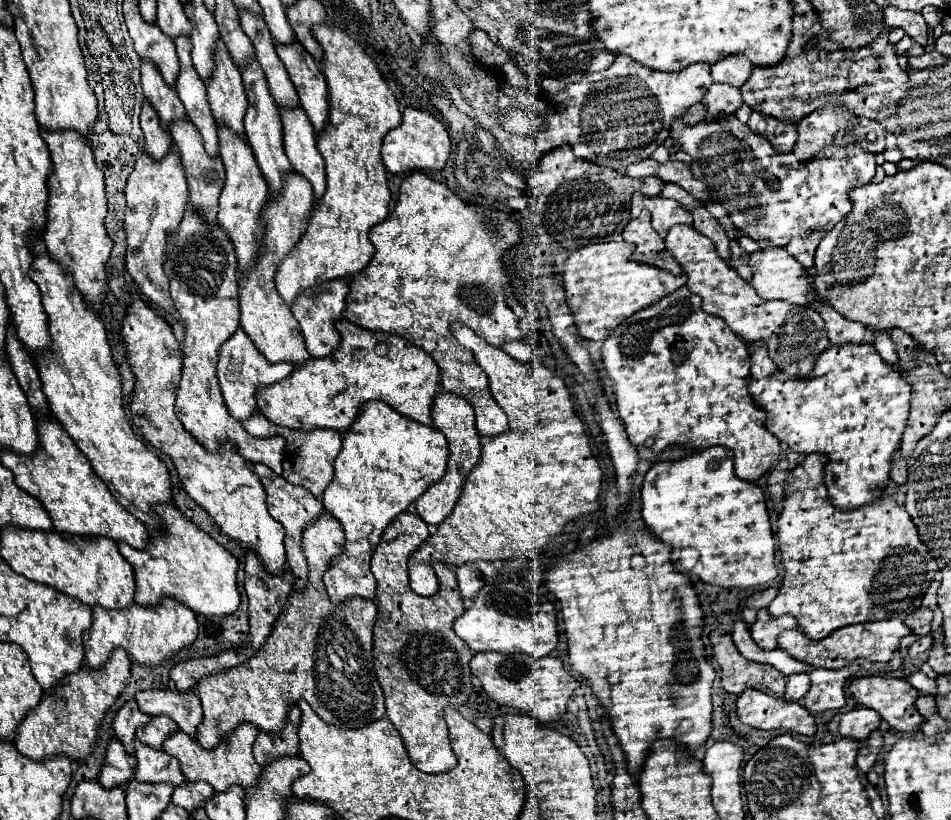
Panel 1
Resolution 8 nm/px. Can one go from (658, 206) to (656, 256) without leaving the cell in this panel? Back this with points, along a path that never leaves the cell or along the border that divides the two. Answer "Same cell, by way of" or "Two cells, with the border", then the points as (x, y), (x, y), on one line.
Two cells, with the border (632, 217), (639, 217), (642, 211), (649, 210), (652, 216), (653, 228), (660, 235), (664, 236)

